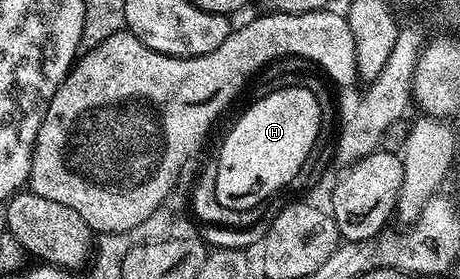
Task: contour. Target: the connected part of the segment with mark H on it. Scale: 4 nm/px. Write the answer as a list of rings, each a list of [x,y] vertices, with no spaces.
[[[281,87],[253,103],[225,135],[217,155],[213,193],[221,207],[257,207],[276,191],[288,188],[307,161],[320,129],[319,101],[303,87]]]

